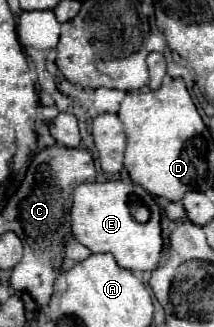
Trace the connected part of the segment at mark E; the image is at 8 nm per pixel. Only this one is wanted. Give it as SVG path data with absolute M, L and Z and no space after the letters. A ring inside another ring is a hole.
M85 181L73 191L71 207L71 229L73 237L85 245L91 253L111 253L115 263L129 271L149 271L159 261L161 251L161 231L159 231L159 207L153 203L149 193L135 183L117 181ZM135 203L149 211L147 221L137 221L133 217Z

